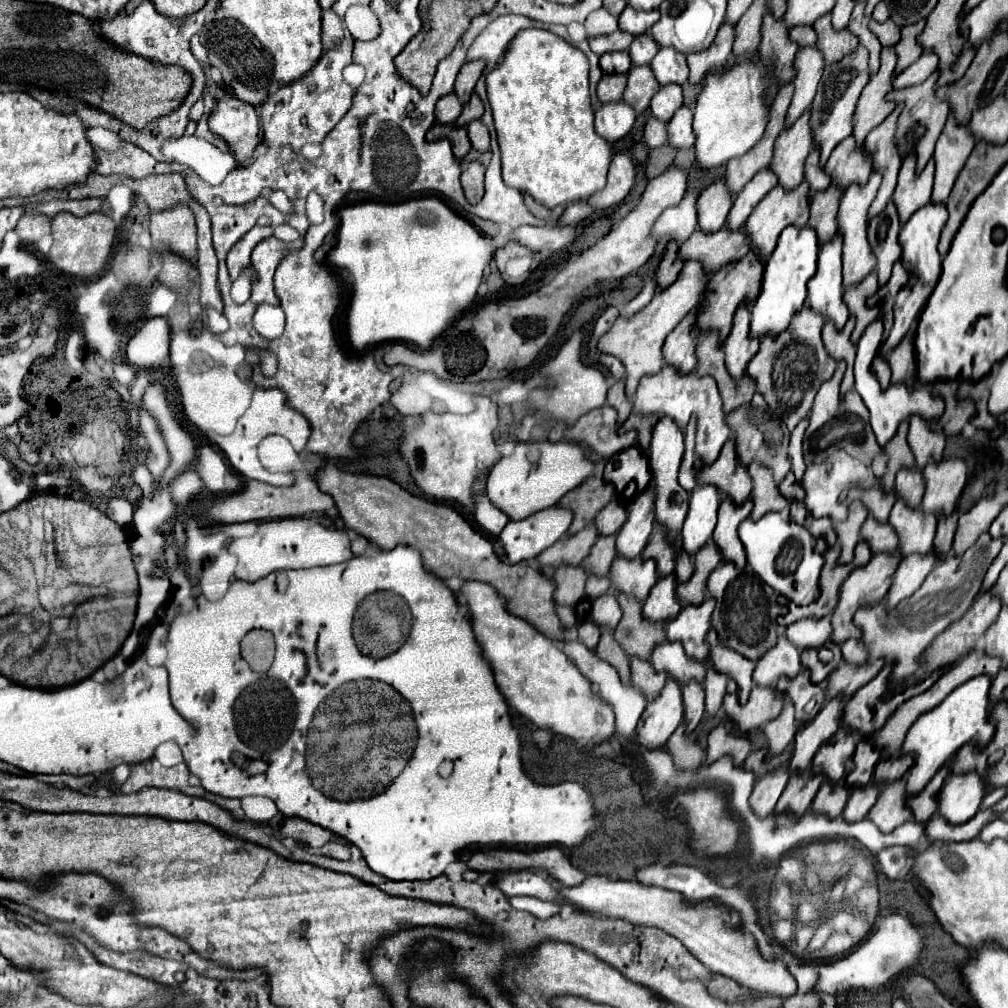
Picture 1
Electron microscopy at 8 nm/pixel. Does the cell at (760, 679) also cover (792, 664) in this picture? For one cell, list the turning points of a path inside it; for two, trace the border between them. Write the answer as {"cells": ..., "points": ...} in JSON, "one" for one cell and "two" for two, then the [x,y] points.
{"cells":"one","points":[[786,667]]}

